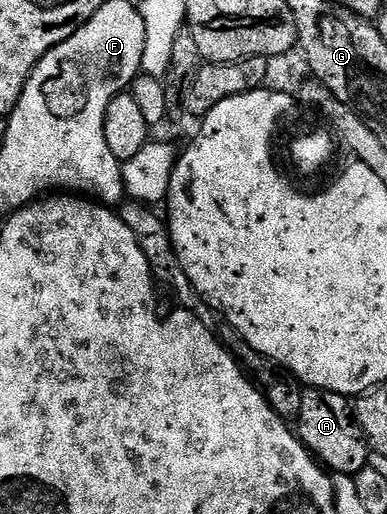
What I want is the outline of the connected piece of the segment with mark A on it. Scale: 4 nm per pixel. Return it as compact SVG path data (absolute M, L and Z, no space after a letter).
M311 388L305 389L298 425L300 425L298 437L303 442L304 449L316 459L317 463L327 467L333 475L336 473L355 476L369 465L370 447L364 441L364 435L356 425L353 411L343 397L329 396Z

